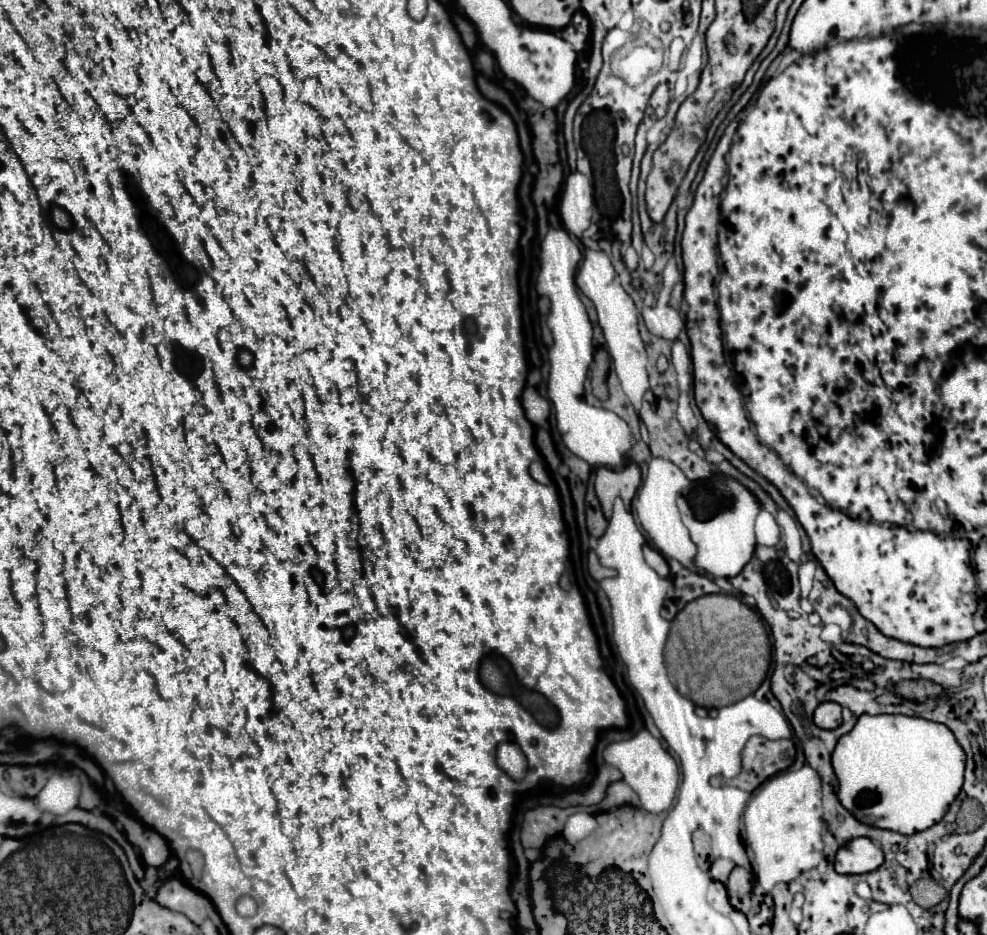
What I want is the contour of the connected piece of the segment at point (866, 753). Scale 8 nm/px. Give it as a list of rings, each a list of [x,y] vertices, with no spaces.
[[[862,714],[832,754],[842,806],[860,822],[914,834],[940,822],[962,788],[966,756],[952,732],[938,722],[902,714]]]

